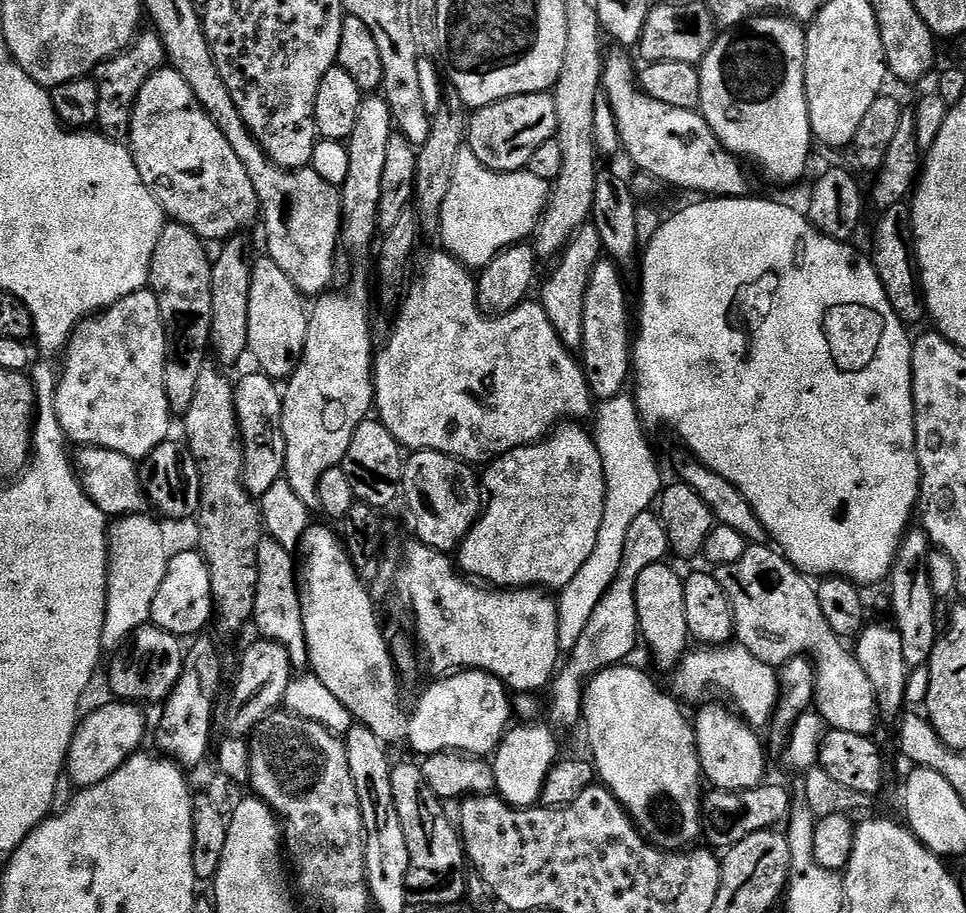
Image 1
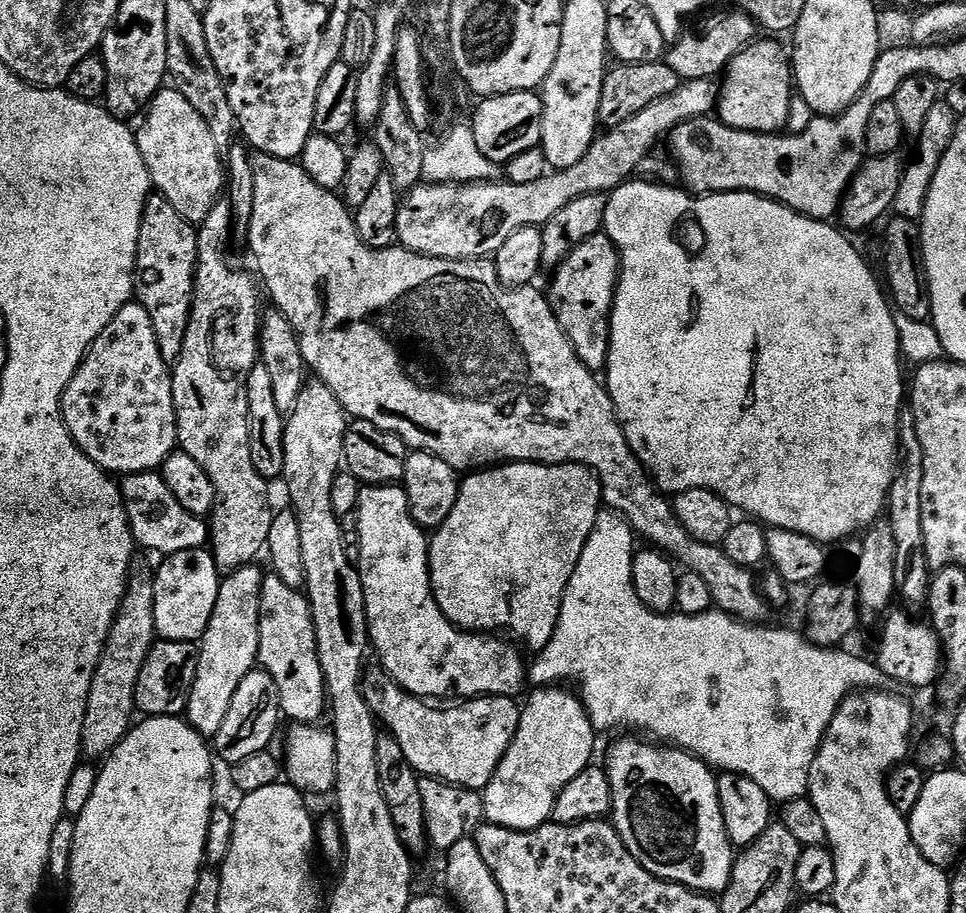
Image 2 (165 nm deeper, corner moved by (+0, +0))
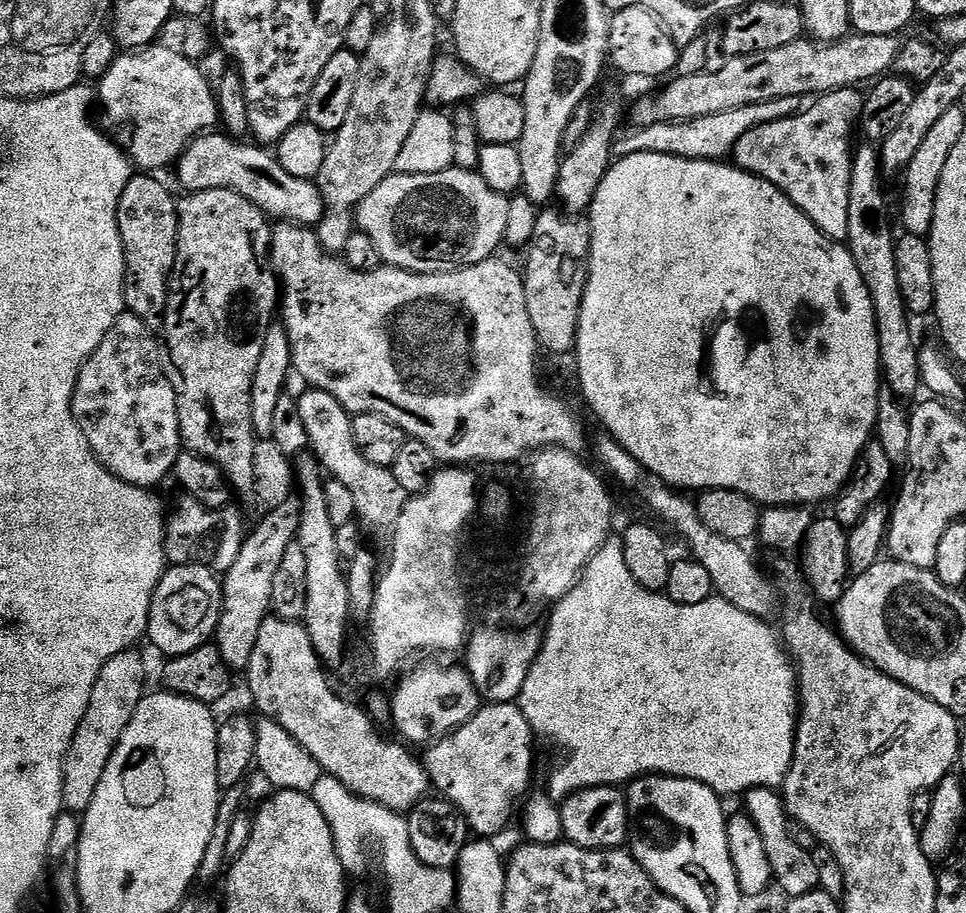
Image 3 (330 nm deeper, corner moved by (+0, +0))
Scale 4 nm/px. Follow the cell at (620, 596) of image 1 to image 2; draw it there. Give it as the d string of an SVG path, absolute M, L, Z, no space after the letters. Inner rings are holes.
M549 686L547 688L535 689L533 691L534 694L529 698L527 704L525 702L525 704L521 707L518 730L515 732L515 736L511 740L511 744L507 748L507 752L503 756L502 762L499 763L498 770L495 771L494 778L492 778L487 786L482 790L484 816L487 823L498 825L500 828L518 830L519 832L529 832L542 824L549 823L552 817L554 802L557 800L558 794L561 793L562 787L566 786L567 782L576 778L582 770L591 765L591 762L593 761L591 758L594 754L598 734L589 720L588 712L585 710L584 704L581 703L579 695L573 691L571 693L570 691L572 690L562 686Z

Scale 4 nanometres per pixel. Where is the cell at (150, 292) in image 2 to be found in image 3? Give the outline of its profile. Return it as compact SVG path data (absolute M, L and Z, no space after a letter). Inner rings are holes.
M133 174L118 198L118 230L124 247L124 306L138 318L159 321L166 310L168 283L176 261L177 197L152 174Z

